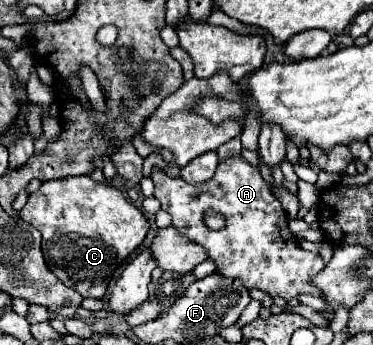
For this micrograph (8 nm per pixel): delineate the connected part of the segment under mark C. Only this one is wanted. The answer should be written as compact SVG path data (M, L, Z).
M67 176L59 180L45 180L37 192L33 192L21 210L21 218L35 226L43 236L43 254L49 270L67 286L77 290L83 298L103 298L107 292L107 284L113 278L117 266L121 266L131 252L135 252L147 232L149 222L145 220L143 212L133 206L115 186L93 182L89 176Z

